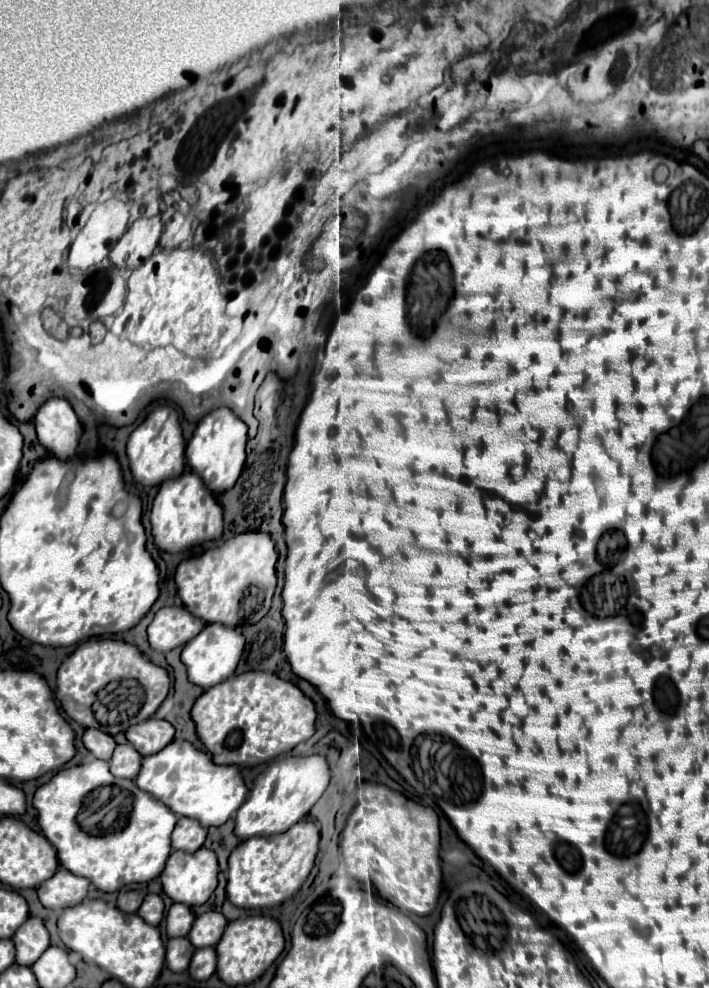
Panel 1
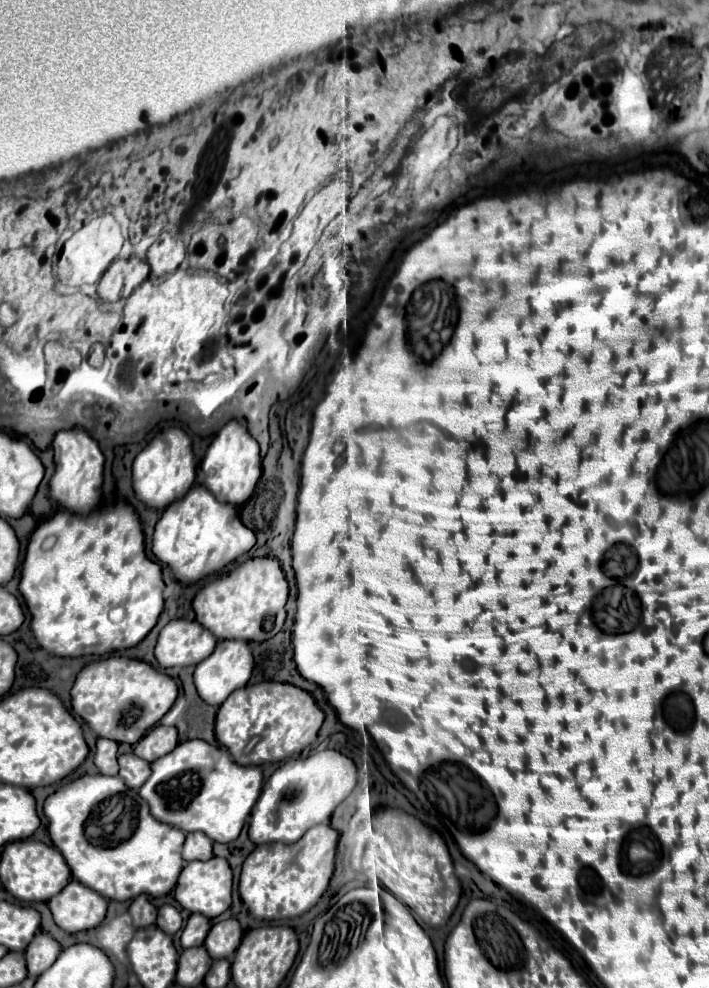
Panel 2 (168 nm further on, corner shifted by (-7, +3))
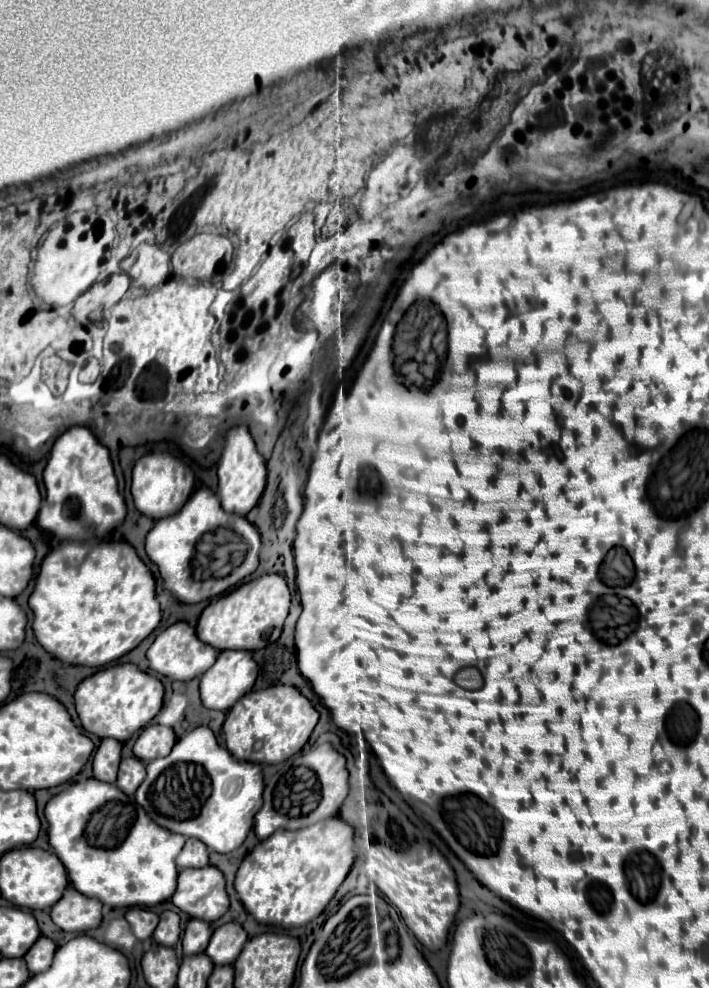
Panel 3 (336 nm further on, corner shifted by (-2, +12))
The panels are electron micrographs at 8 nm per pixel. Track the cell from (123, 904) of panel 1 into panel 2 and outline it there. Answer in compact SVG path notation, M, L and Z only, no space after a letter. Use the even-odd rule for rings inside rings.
M140 894L132 900L128 914L132 916L134 926L154 926L154 922L156 922L156 908L152 906L152 902L148 900L146 894Z

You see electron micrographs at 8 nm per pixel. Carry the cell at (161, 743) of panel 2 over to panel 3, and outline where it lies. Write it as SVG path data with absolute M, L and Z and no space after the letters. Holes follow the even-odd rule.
M149 725L139 735L139 739L133 747L133 755L137 759L141 759L143 763L149 763L157 757L167 757L167 753L171 753L173 745L175 745L173 729L169 729L165 725Z

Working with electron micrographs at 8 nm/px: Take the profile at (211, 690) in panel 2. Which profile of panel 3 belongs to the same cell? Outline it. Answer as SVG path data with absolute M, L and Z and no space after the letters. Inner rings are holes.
M219 653L215 665L201 677L201 701L207 709L227 713L257 679L257 665L251 653Z

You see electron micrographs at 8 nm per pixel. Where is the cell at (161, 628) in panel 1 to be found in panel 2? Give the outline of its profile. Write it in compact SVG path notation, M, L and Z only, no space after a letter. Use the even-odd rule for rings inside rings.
M174 618L170 620L156 642L156 658L160 666L190 666L212 654L216 638L204 630L196 620Z

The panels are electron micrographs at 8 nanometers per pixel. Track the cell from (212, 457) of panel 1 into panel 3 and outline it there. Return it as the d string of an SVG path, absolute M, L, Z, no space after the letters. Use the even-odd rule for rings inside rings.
M237 427L231 429L225 435L225 449L217 467L217 475L219 475L219 499L221 499L221 507L227 513L239 513L239 515L247 515L253 507L257 507L265 483L267 483L267 467L265 467L265 459L259 455L259 451L255 449L253 437L249 435L249 431L245 427Z

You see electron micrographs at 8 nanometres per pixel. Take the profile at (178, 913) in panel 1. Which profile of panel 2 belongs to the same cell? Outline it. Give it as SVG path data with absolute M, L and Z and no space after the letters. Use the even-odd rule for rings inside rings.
M190 914L184 930L182 930L182 946L188 948L188 946L202 946L204 944L204 938L210 930L210 920L202 914Z

